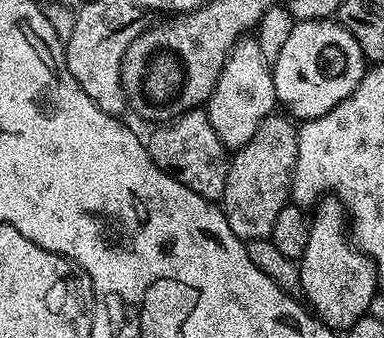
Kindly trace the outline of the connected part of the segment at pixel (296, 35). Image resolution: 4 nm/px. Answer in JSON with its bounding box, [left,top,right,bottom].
[271,19,367,122]

